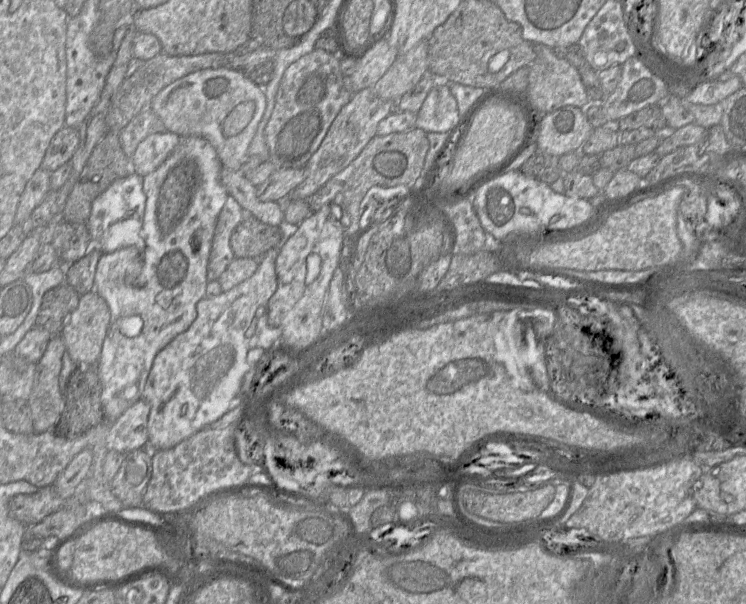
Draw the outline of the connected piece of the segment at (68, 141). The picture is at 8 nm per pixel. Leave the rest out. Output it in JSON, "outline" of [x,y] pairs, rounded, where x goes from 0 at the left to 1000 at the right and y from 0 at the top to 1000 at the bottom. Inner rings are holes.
{"outline":[[[87,207],[67,233],[55,276],[68,286],[84,272],[94,268],[105,237],[105,214]]]}

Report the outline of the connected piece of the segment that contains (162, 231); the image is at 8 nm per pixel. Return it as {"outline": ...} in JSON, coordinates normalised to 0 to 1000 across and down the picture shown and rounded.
{"outline":[[[265,225],[244,227],[225,262],[208,283],[192,293],[192,316],[196,325],[196,339],[188,389],[193,396],[196,407],[190,422],[181,409],[168,409],[150,419],[137,419],[131,432],[126,460],[126,482],[142,498],[147,515],[146,543],[130,599],[130,618],[137,644],[135,666],[139,679],[139,697],[142,699],[155,697],[174,672],[192,659],[194,636],[209,588],[236,556],[248,550],[264,525],[263,505],[276,488],[276,474],[279,469],[277,440],[291,361],[306,328],[306,320],[296,301],[296,281],[298,272],[291,252],[277,232]]]}

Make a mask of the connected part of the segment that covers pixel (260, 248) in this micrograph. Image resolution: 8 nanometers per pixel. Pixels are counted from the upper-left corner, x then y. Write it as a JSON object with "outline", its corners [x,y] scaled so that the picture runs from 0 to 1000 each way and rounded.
{"outline":[[[336,356],[314,379],[308,407],[316,427],[349,429],[359,414],[378,404],[374,376],[351,369]]]}

